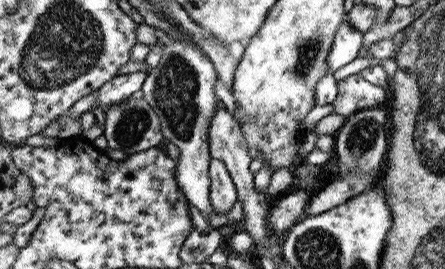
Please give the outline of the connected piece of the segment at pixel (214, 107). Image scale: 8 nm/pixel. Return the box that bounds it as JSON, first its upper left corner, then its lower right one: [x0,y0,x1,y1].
[143,31,223,217]

